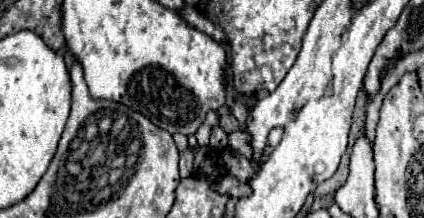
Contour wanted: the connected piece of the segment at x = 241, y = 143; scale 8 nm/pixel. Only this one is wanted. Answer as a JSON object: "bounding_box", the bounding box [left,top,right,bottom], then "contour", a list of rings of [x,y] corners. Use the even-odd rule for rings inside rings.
{"bounding_box":[228,132,257,171],"contour":[[[233,132],[228,135],[228,146],[231,149],[239,151],[251,163],[252,167],[257,171],[257,164],[253,162],[253,152],[251,148],[251,136],[246,132]]]}

